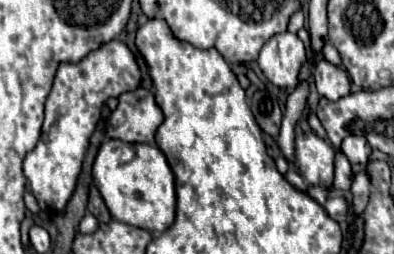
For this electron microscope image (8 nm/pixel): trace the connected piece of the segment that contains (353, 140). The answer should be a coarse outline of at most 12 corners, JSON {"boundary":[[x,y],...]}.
{"boundary":[[349,135],[341,151],[353,165],[365,167],[371,147],[365,137]]}

